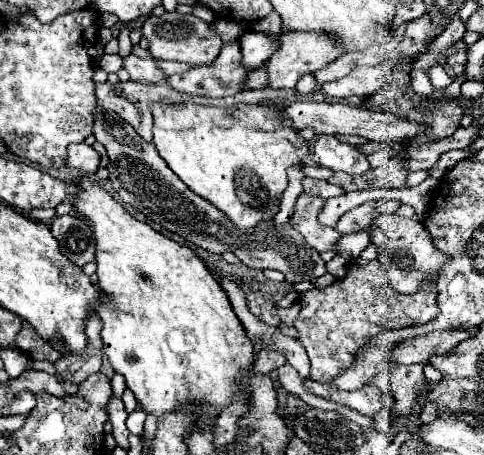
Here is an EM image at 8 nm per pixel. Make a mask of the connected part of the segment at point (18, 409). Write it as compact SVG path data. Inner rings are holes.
M22 390L16 394L14 402L10 406L6 406L2 412L4 416L14 416L14 414L26 414L36 406L36 396L30 390Z

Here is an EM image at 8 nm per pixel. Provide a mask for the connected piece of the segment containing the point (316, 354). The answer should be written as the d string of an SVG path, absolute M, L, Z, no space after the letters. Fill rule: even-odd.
M358 258L348 266L348 274L322 290L308 290L302 294L304 308L300 310L294 328L298 330L298 340L306 348L312 370L310 376L316 382L332 382L340 370L352 364L352 358L380 330L394 330L406 326L426 324L438 314L436 306L436 286L422 286L416 294L400 294L388 288L380 262Z

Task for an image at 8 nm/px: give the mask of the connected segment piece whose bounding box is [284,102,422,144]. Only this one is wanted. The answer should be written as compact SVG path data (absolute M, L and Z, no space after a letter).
M292 102L284 108L284 116L292 118L294 128L302 130L306 126L314 128L316 134L356 134L366 140L376 142L400 142L400 138L412 138L412 134L420 134L422 126L416 122L406 122L402 118L392 118L386 112L372 112L358 106L348 104L316 104L316 102Z

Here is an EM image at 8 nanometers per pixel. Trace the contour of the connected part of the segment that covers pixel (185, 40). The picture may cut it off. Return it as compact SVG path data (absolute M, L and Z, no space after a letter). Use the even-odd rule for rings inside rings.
M166 12L160 18L150 16L142 26L142 36L150 42L148 52L154 58L176 60L176 62L184 62L190 66L202 66L202 64L210 66L222 48L222 40L216 34L214 24L206 24L204 20L200 20L196 16L186 16L186 14L178 14L178 12Z

